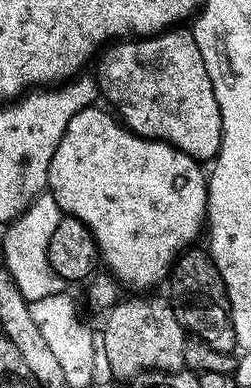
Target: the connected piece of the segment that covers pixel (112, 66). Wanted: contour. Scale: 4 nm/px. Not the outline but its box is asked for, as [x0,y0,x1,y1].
[96,25,222,161]

